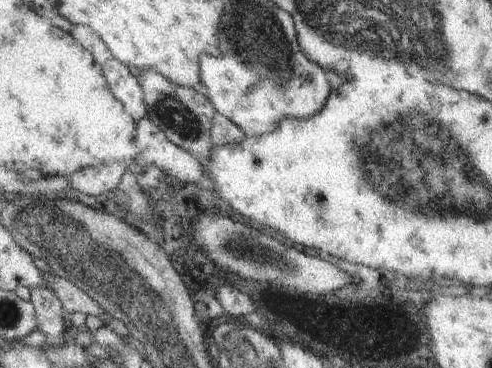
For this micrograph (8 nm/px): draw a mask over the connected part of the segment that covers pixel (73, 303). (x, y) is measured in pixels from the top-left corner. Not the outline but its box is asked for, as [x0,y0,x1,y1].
[41,271,109,326]

